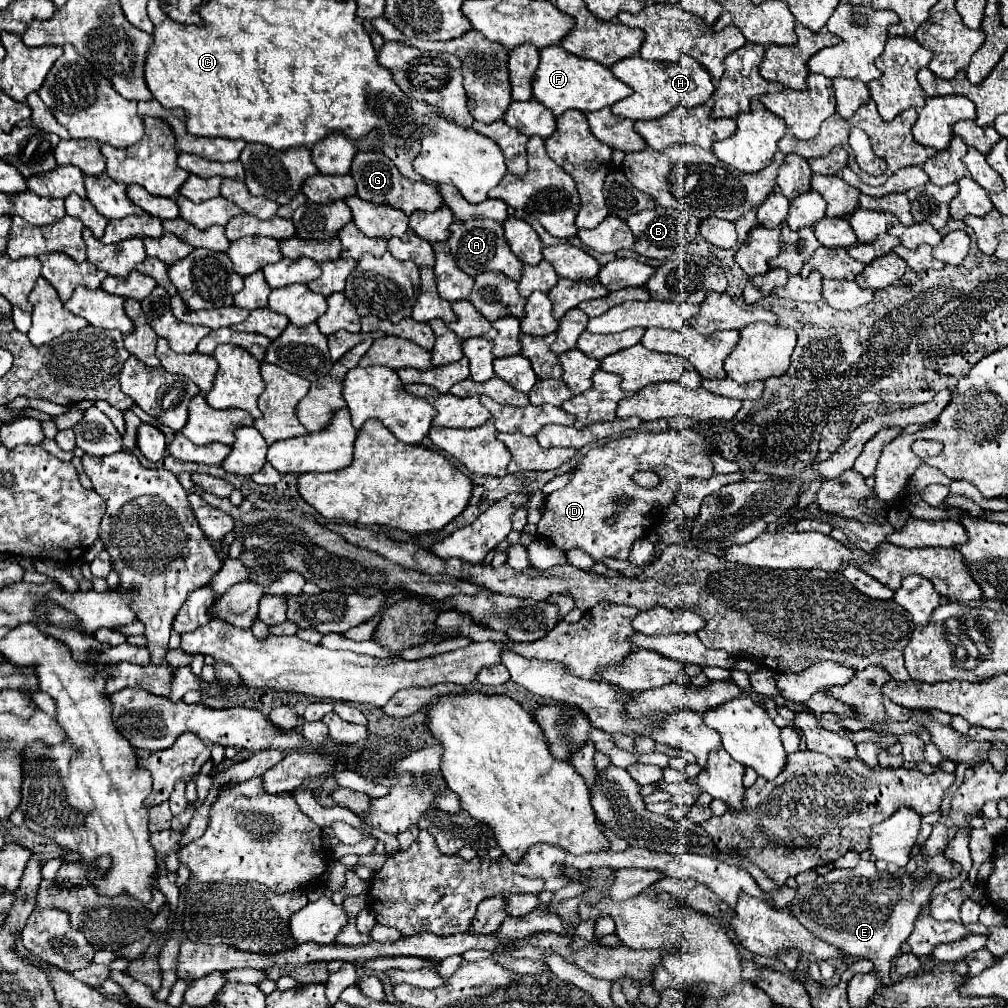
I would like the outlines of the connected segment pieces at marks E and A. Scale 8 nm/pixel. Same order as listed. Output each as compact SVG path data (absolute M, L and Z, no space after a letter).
M861 860L857 868L853 870L831 870L825 876L819 876L813 884L807 884L803 888L799 888L797 892L797 900L793 902L793 910L797 920L809 930L813 932L817 938L835 944L835 948L841 948L843 952L847 952L849 956L865 956L869 958L875 968L875 976L879 980L881 986L889 986L891 984L891 964L893 958L899 954L901 944L909 938L911 930L913 930L913 922L919 916L921 908L929 902L931 898L931 890L937 884L937 876L929 876L925 878L919 886L913 886L911 876L903 874L903 872L887 872L887 870L879 870L875 862L871 860Z
M455 220L451 224L449 246L451 246L451 256L457 262L457 266L473 278L479 276L481 272L491 272L491 270L503 272L505 276L509 276L515 282L519 282L519 278L521 278L523 264L517 260L517 256L513 256L507 240L503 236L503 228L495 220L467 220L467 222Z

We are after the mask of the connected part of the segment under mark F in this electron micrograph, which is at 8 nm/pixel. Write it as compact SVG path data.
M559 44L541 50L541 62L533 78L533 96L537 102L549 108L555 118L559 118L567 110L595 112L605 106L613 106L629 94L633 94L633 90L625 82L615 78L607 66L569 54Z

